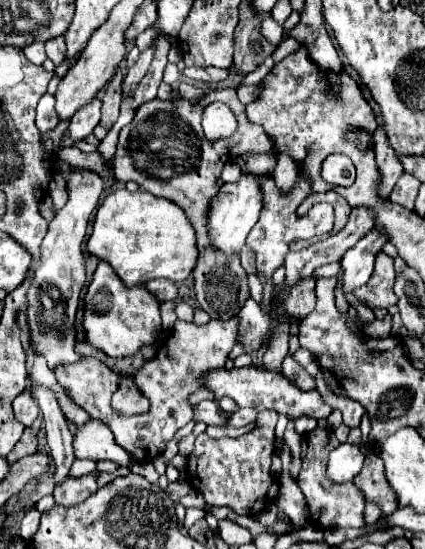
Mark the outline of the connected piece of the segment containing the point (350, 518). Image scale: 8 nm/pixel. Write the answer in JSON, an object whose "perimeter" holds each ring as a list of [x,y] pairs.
{"perimeter":[[[316,427],[314,431],[302,435],[302,469],[298,475],[298,487],[304,493],[304,499],[310,509],[312,525],[320,529],[334,529],[334,527],[364,527],[364,497],[362,491],[354,483],[332,485],[326,479],[326,457],[328,453],[338,447],[340,441],[328,427]]]}

